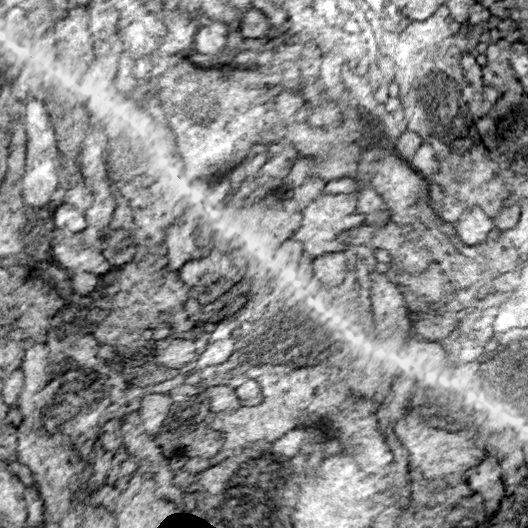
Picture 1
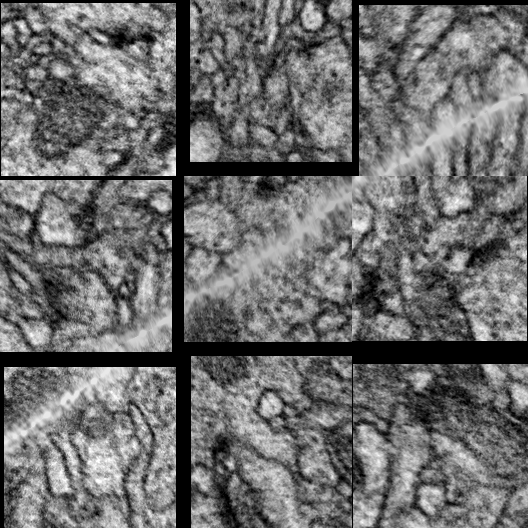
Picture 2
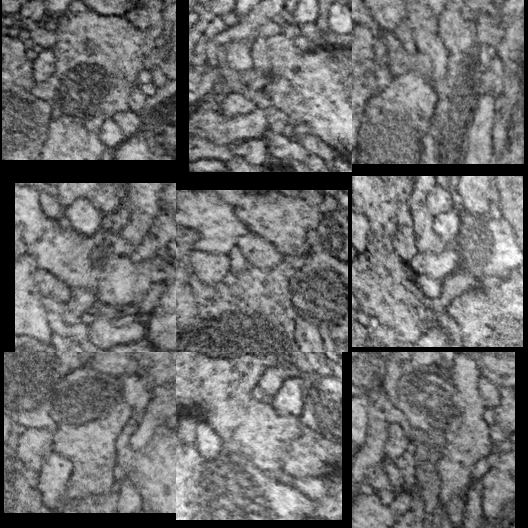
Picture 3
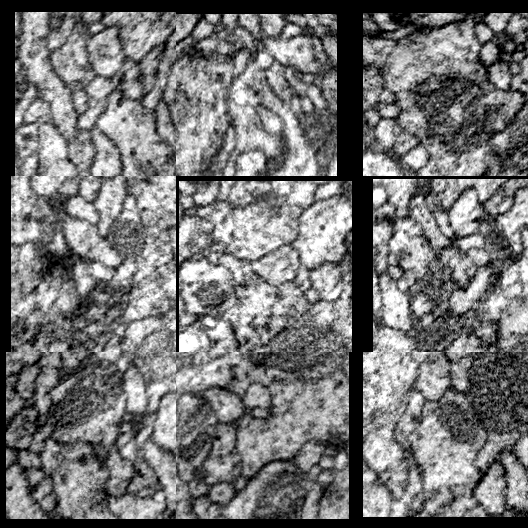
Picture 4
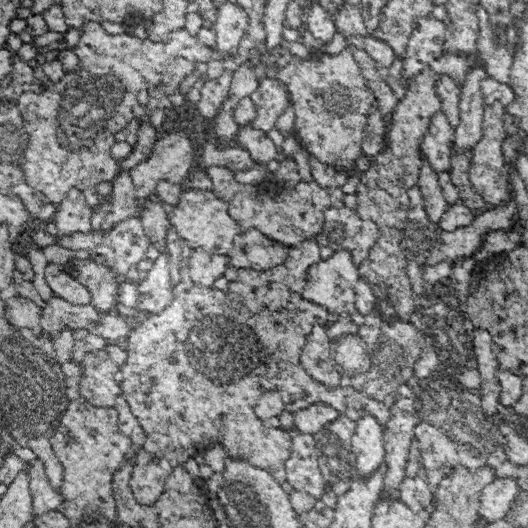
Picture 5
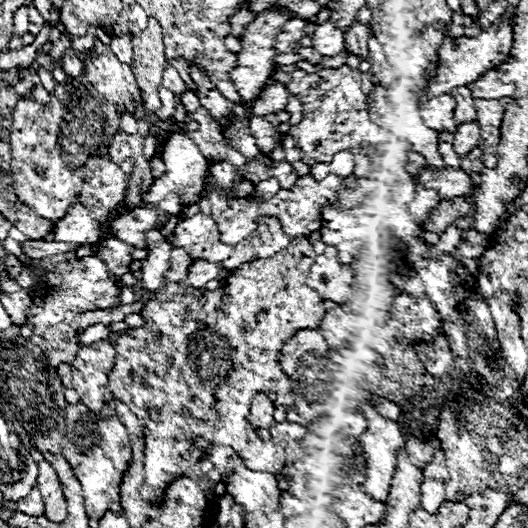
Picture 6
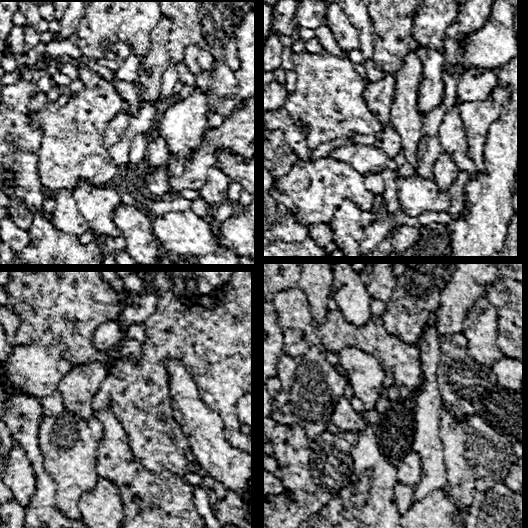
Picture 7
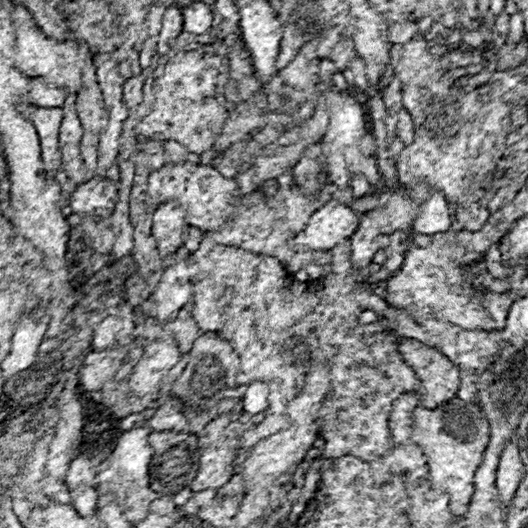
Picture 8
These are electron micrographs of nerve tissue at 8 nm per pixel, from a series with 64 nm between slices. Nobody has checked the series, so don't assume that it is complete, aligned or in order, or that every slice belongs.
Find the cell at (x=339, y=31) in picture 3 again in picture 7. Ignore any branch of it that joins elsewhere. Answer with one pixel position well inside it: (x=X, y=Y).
(x=311, y=14)

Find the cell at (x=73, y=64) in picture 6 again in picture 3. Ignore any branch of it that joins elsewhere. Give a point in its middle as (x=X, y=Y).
(x=42, y=37)

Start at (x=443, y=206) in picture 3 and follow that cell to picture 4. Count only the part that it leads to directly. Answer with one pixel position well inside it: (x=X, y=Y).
(x=88, y=185)

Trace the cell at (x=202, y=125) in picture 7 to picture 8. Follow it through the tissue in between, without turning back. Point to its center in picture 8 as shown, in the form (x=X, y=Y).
(x=341, y=146)

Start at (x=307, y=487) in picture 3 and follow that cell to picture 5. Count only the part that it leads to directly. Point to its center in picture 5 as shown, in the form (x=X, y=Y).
(x=302, y=503)

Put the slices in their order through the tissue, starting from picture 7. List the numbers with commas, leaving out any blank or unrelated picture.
7, 8, 6, 2, 5, 4, 1, 3

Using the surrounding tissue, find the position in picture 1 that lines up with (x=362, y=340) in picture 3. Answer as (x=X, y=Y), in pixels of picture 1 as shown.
(x=159, y=351)

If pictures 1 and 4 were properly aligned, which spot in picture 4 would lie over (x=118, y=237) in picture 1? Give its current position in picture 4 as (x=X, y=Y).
(x=127, y=234)

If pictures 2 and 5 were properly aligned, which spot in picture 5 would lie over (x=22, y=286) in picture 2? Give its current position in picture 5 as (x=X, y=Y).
(x=22, y=265)

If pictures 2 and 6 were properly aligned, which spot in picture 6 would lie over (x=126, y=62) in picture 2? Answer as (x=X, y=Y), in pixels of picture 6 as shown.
(x=117, y=58)

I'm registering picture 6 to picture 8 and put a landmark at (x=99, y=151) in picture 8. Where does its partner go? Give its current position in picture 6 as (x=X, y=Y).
(x=433, y=138)

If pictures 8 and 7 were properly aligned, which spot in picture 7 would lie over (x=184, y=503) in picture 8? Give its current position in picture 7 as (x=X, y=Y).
(x=321, y=502)

